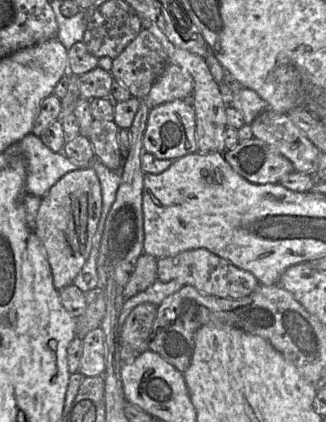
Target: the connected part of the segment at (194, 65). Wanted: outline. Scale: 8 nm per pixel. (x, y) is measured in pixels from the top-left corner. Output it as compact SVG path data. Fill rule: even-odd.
M142 19L142 25L145 29L150 31L159 41L159 43L165 50L169 61L171 63L179 65L193 79L193 109L195 112L196 140L198 151L202 153L219 152L223 154L226 150L224 132L225 128L227 127L225 114L225 109L227 105L225 105L225 101L219 87L213 80L205 59L194 53L173 45L168 40L166 35L151 20Z

